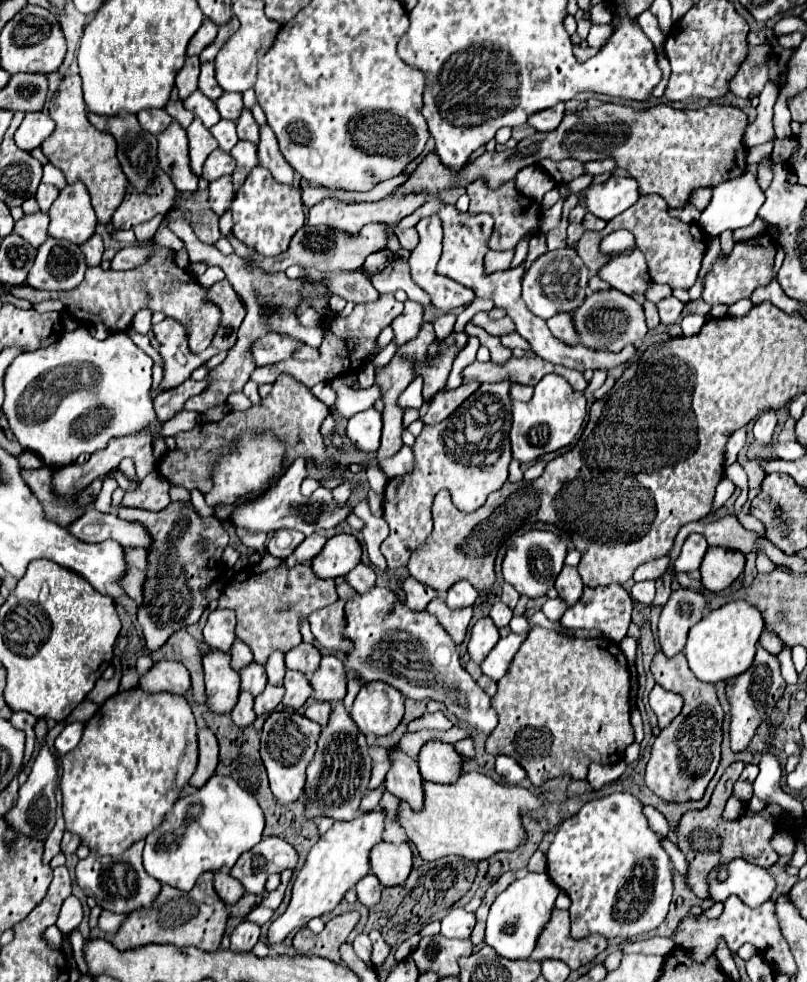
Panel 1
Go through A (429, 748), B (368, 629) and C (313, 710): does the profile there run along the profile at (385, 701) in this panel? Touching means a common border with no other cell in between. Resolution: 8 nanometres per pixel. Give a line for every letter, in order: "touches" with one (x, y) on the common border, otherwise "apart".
A: apart
B: touches (387, 684)
C: apart

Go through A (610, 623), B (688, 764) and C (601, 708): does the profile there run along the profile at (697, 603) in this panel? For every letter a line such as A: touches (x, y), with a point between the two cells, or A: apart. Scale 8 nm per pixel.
A: apart
B: touches (669, 656)
C: apart

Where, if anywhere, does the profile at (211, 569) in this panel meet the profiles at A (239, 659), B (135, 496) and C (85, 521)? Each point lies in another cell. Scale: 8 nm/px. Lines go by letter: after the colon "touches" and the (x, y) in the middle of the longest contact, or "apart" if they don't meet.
A: apart
B: touches (145, 509)
C: touches (140, 523)

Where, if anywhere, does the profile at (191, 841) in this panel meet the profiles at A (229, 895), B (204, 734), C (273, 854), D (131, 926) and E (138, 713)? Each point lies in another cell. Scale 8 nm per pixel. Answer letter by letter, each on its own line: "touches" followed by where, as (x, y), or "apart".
A: touches (223, 870)
B: touches (206, 780)
C: touches (242, 854)
D: touches (190, 888)
E: touches (163, 818)

